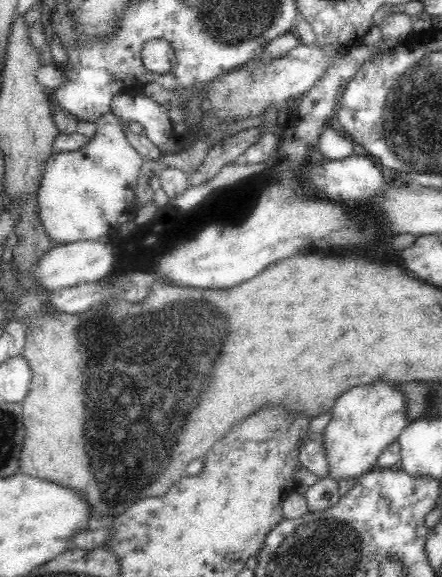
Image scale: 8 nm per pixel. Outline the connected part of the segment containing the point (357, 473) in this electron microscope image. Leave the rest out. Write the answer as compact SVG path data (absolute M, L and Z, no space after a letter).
M375 381L370 385L361 385L348 389L339 396L331 410L331 420L327 423L323 435L323 451L329 465L327 476L338 483L345 478L359 478L363 473L377 469L378 456L403 432L406 407L403 393L396 384Z

